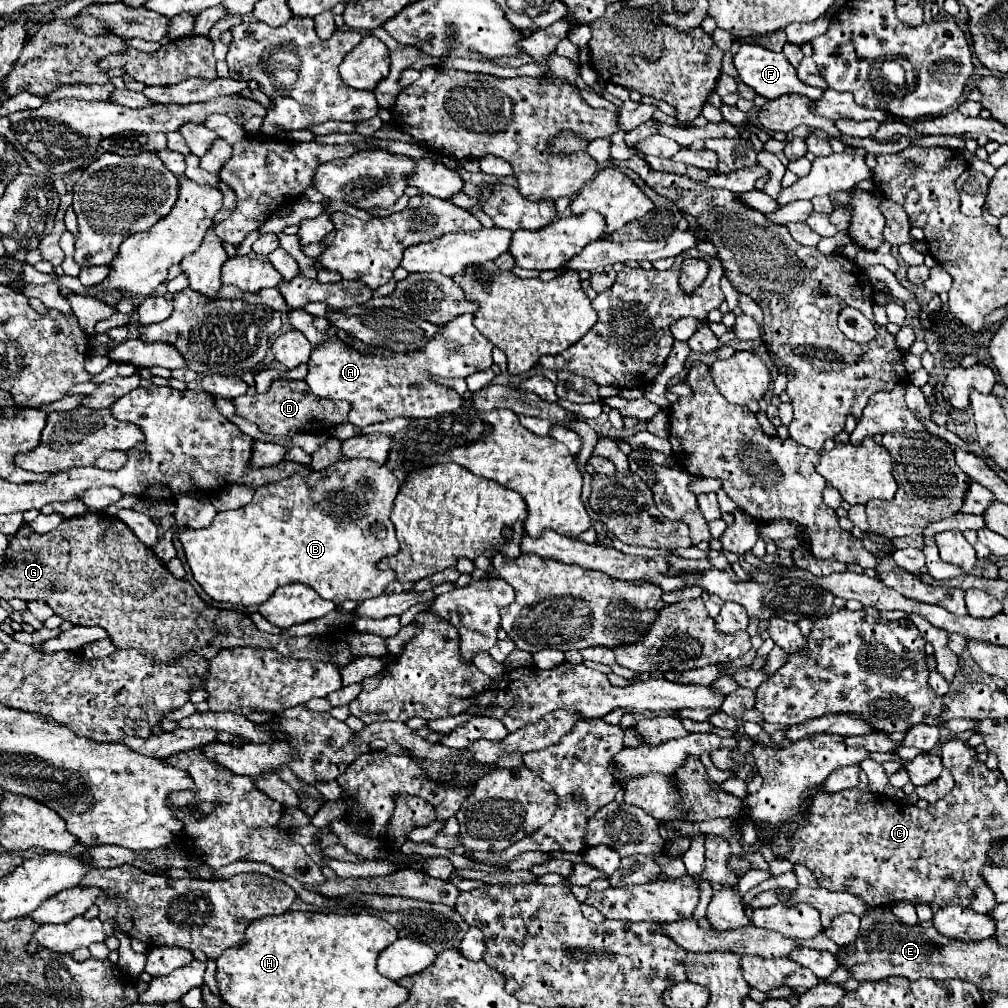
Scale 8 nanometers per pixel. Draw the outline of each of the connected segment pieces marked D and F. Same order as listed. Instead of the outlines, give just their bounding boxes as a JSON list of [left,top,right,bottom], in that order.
[[234,380,350,436],[734,44,822,100]]

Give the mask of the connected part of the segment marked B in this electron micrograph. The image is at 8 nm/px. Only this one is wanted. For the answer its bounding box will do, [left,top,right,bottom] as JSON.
[178,460,400,606]

